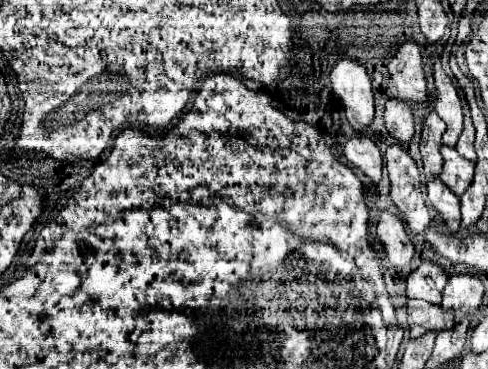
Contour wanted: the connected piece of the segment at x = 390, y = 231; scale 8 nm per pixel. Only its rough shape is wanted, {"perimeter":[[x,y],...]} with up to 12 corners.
{"perimeter":[[383,211],[377,237],[389,263],[405,267],[415,255],[401,217]]}

